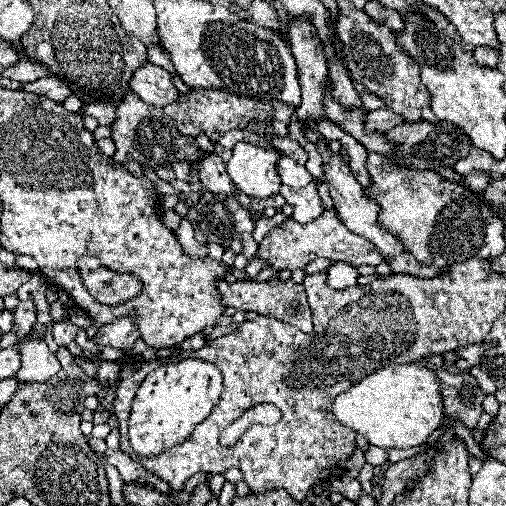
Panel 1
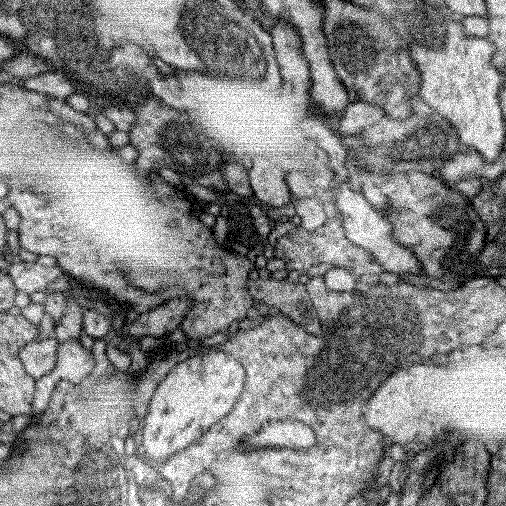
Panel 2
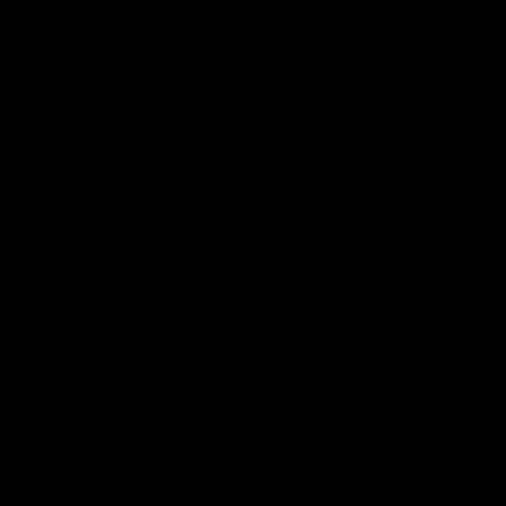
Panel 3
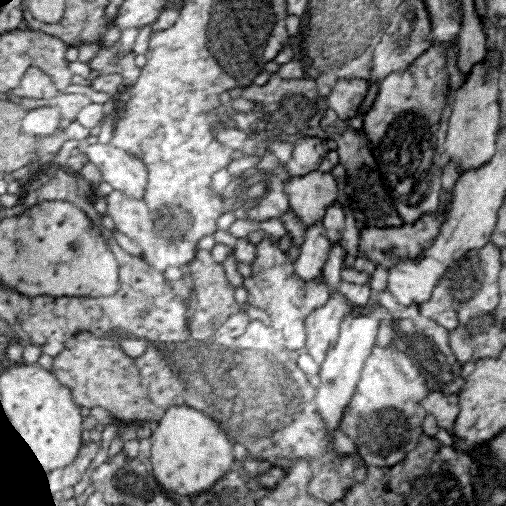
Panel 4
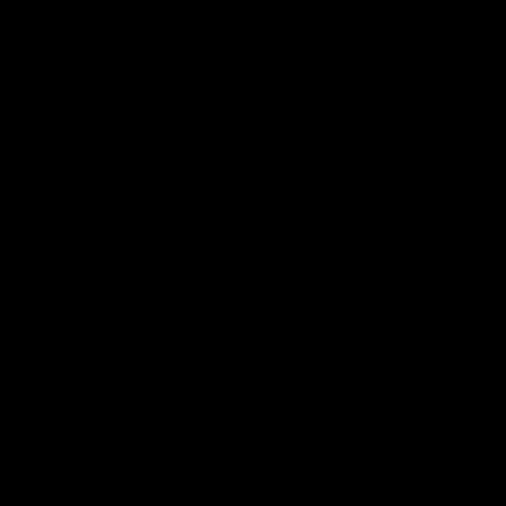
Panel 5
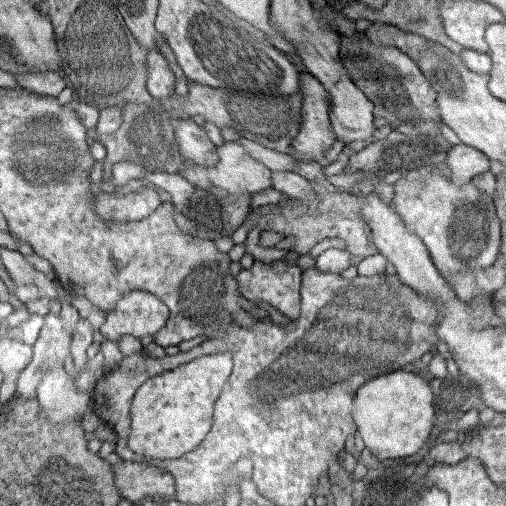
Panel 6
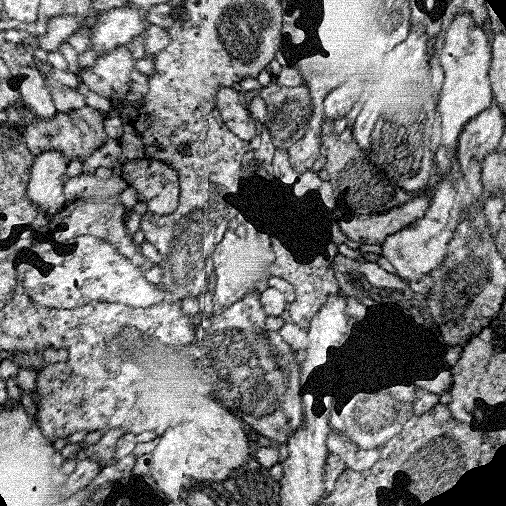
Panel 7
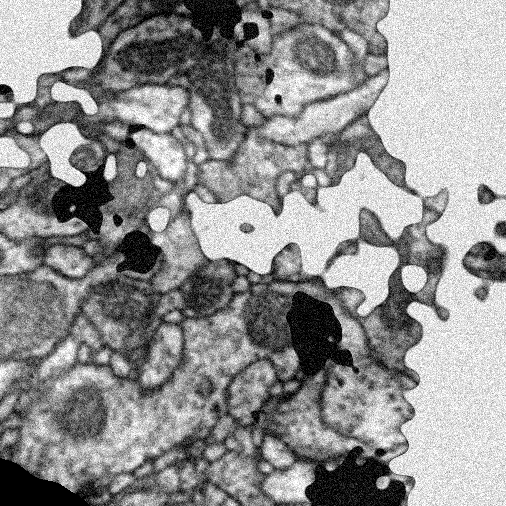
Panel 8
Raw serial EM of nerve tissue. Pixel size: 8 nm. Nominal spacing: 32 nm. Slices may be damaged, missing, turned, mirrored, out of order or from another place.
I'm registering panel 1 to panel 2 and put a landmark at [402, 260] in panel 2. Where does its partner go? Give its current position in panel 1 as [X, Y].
[395, 245]

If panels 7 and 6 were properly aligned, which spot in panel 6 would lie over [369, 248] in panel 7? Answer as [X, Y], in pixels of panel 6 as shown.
[336, 150]

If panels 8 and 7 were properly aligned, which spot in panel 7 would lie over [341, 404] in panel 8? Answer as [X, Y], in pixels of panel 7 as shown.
[88, 254]

